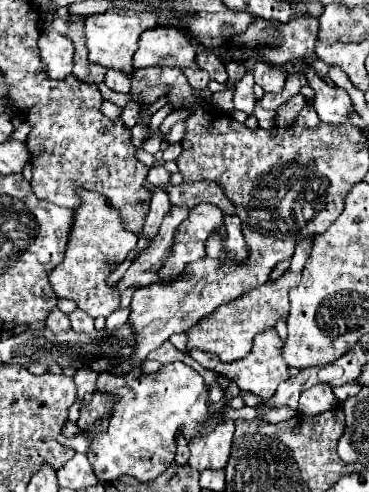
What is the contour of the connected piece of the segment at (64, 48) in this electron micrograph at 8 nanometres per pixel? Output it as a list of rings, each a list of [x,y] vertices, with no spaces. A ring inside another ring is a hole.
[[[43,29],[39,35],[39,55],[49,79],[63,79],[73,69],[73,43],[53,29]]]

